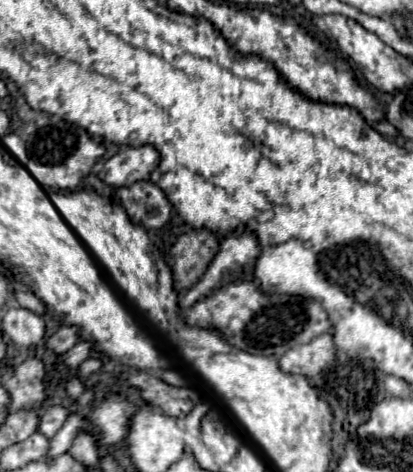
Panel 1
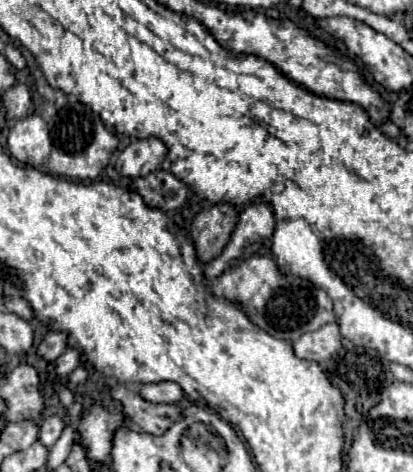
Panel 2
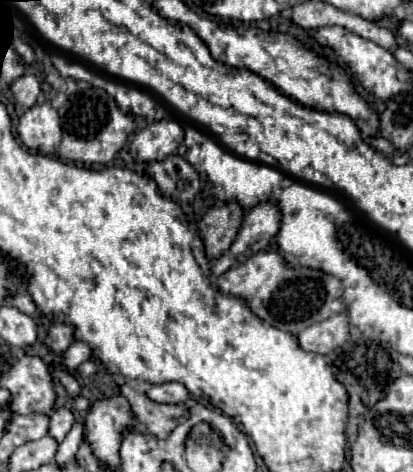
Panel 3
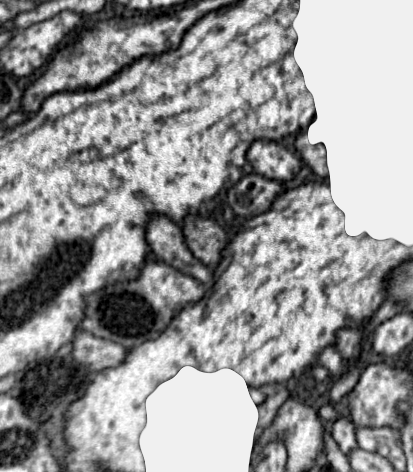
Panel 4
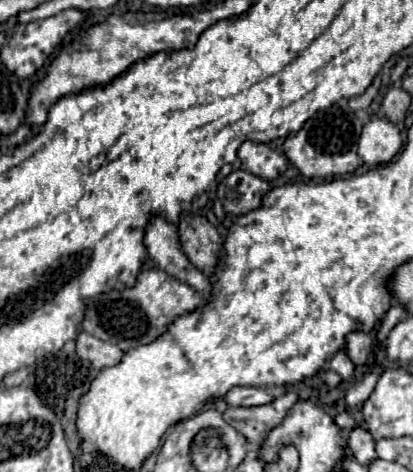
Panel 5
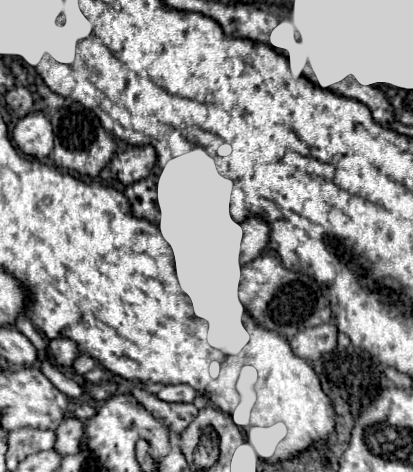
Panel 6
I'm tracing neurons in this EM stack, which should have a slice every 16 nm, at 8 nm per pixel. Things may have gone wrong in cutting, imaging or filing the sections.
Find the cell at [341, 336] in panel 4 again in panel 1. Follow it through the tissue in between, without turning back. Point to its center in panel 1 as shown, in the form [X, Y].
[63, 340]

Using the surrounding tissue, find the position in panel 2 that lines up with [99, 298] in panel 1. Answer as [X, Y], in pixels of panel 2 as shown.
[86, 304]

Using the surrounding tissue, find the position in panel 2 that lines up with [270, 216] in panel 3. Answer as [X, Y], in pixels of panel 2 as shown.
[263, 219]

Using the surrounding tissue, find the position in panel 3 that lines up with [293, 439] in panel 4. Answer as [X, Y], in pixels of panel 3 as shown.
[114, 433]

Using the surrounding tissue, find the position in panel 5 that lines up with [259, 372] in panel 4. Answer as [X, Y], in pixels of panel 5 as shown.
[265, 374]

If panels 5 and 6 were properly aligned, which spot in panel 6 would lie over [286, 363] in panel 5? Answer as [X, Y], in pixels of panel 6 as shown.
[138, 364]

